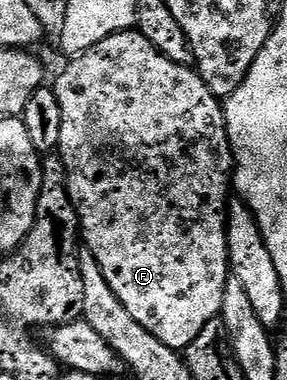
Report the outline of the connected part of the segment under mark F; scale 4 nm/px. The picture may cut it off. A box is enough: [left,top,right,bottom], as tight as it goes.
[53,29,235,352]

